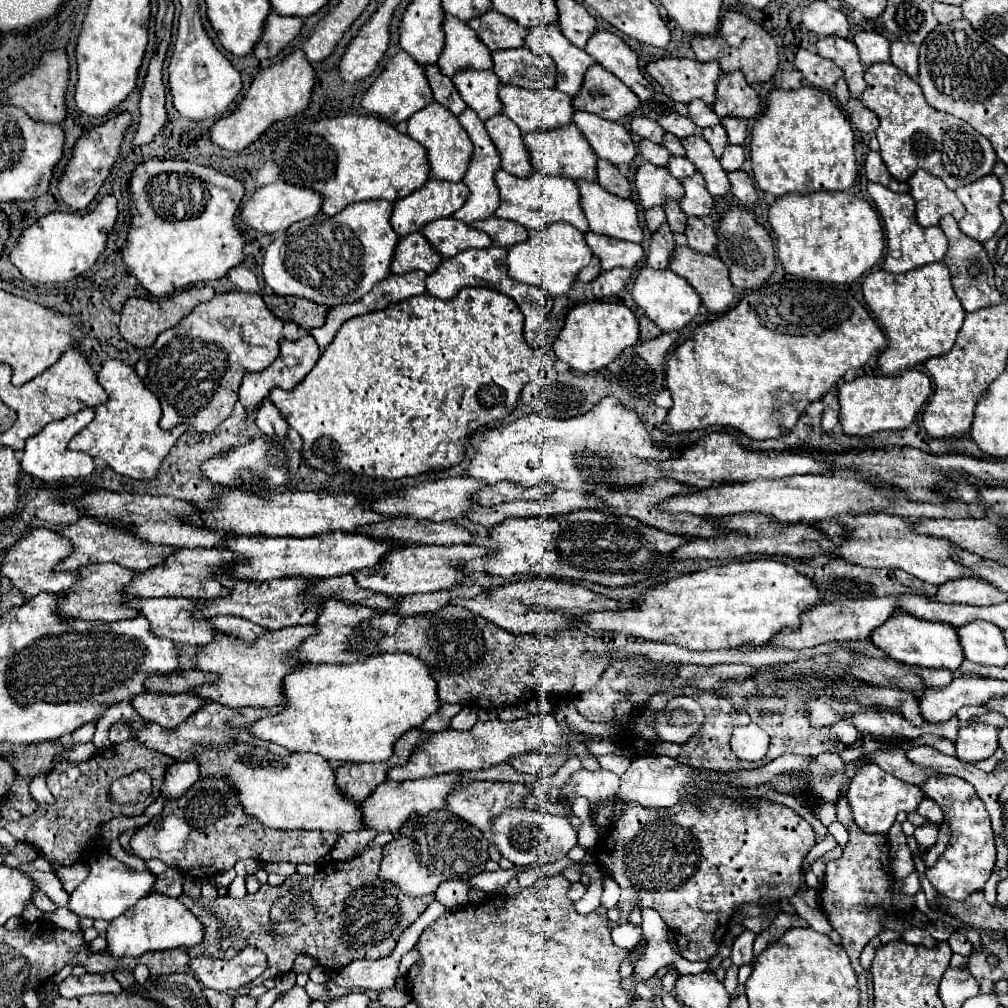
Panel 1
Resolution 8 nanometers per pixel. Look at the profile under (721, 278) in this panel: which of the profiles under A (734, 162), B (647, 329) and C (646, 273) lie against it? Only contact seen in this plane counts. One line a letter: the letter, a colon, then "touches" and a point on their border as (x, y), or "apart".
A: apart
B: apart
C: touches (688, 283)

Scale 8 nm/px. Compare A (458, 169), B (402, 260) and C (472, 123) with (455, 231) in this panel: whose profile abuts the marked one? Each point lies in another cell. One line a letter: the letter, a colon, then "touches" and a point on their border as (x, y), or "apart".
A: apart
B: touches (431, 245)
C: touches (460, 220)

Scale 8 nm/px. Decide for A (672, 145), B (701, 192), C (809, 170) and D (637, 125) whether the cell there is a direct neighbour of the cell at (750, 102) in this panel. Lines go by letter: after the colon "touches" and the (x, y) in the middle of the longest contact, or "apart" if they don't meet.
A: apart
B: apart
C: touches (761, 113)
D: apart

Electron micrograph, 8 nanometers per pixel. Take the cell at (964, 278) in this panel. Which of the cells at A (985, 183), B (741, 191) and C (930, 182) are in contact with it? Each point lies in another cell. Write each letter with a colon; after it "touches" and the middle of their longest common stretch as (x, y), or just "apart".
A: touches (967, 235)
B: apart
C: touches (950, 215)

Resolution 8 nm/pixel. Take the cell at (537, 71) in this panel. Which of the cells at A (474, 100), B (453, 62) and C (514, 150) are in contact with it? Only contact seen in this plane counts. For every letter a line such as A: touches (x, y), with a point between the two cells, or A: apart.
A: touches (497, 76)
B: touches (492, 60)
C: apart

